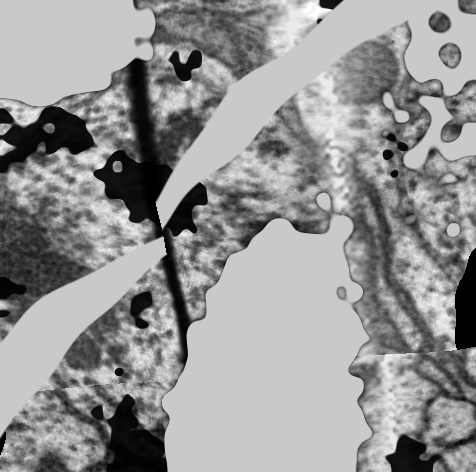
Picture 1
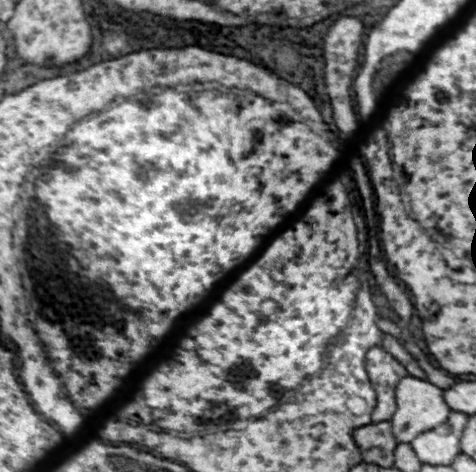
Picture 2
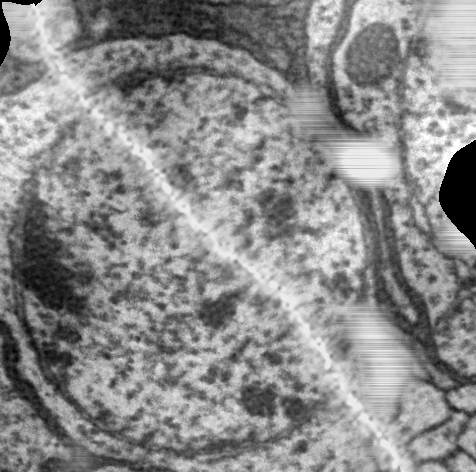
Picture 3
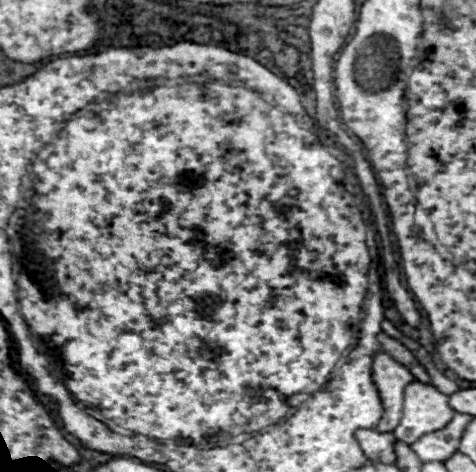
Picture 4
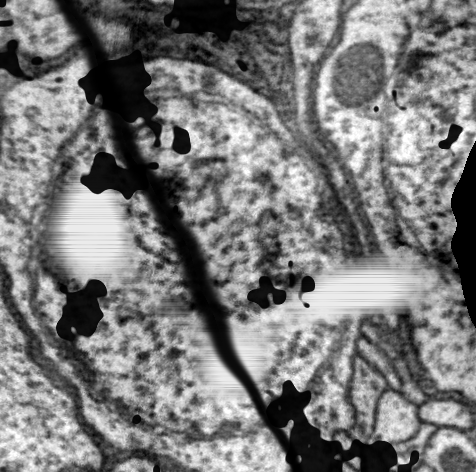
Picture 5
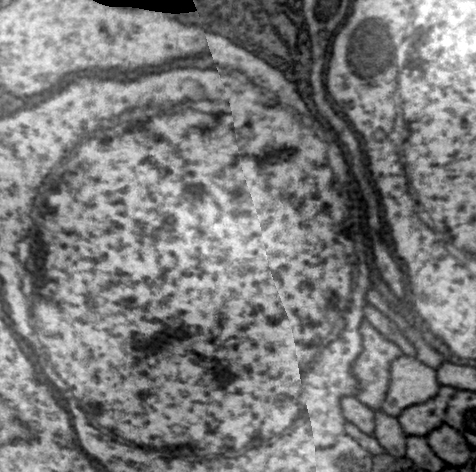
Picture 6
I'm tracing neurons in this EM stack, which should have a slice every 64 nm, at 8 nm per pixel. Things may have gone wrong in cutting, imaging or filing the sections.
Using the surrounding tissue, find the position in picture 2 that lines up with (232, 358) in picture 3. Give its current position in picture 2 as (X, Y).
(209, 333)

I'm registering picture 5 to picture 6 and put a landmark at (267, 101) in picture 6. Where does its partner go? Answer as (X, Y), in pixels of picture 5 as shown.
(252, 130)

